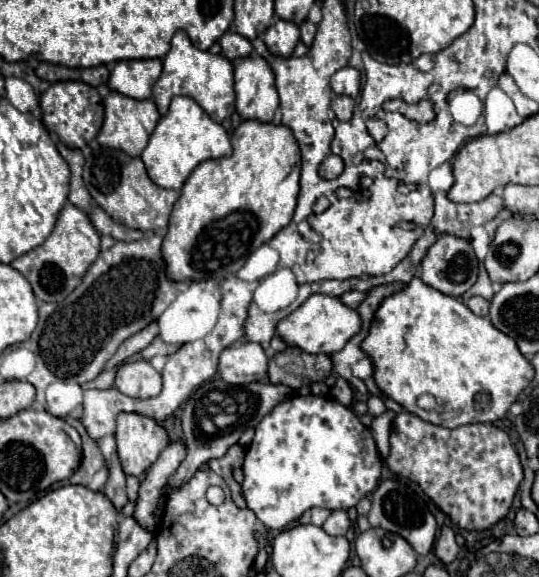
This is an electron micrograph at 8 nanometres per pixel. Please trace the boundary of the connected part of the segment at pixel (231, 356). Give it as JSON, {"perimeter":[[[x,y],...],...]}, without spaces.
{"perimeter":[[[255,342],[229,346],[219,356],[219,374],[229,384],[259,382],[267,376],[269,356]]]}

